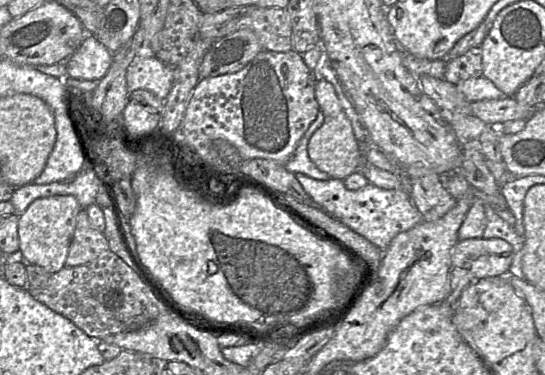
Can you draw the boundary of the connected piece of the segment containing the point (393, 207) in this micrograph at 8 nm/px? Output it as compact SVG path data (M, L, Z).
M296 173L295 177L312 198L315 206L341 221L381 250L386 250L399 233L423 221L410 196L402 189L382 189L368 182L363 188L352 191L348 190L343 180L339 179L330 178L321 181L302 173Z

